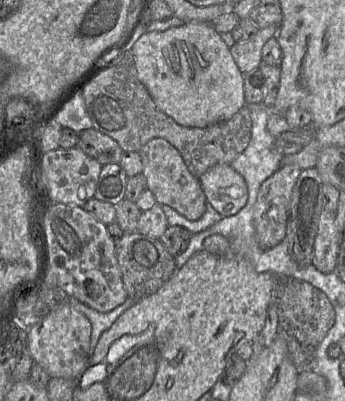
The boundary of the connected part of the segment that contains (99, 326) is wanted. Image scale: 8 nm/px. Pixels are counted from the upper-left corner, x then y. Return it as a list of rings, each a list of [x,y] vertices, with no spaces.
[[[69,296],[69,304],[77,311],[85,315],[91,323],[92,331],[90,338],[89,358],[92,355],[101,334],[109,329],[116,319],[137,301],[139,300],[134,300],[133,298],[127,297],[127,299],[115,309],[102,313],[90,308],[75,297]]]

